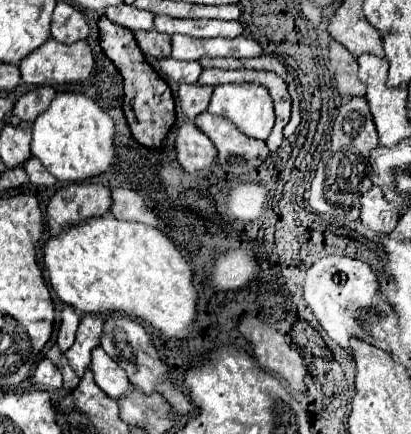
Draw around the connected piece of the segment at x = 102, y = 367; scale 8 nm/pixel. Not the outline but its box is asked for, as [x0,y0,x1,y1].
[91,348,133,400]

